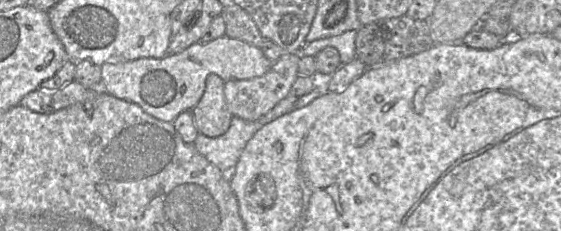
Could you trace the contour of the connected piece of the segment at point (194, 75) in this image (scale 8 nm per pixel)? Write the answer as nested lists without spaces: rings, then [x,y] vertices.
[[[226,35],[207,43],[196,42],[179,53],[167,54],[162,58],[138,58],[134,60],[108,59],[101,67],[101,86],[103,91],[138,104],[146,113],[165,122],[173,122],[184,111],[192,110],[201,99],[206,78],[209,74],[216,74],[223,81],[232,79],[252,79],[264,75],[273,65],[265,57],[261,48],[248,44]]]

